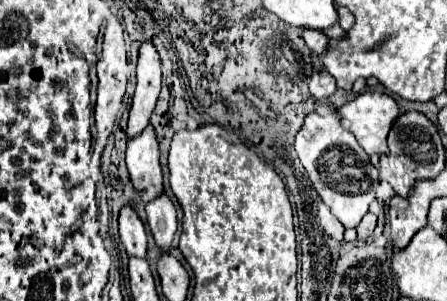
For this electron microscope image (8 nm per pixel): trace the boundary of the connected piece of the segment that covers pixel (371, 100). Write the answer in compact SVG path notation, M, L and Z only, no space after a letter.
M364 92L338 108L338 112L342 112L342 126L356 136L368 154L388 154L388 132L400 116L400 108L392 96Z

